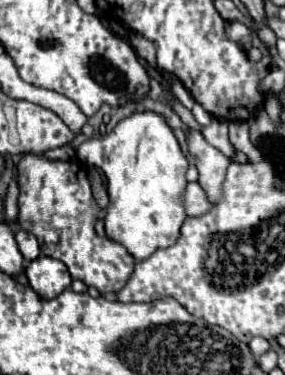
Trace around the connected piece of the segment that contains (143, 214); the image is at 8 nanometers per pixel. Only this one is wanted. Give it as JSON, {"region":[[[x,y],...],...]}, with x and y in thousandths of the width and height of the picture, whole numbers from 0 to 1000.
{"region":[[[509,293],[446,309],[389,357],[312,368],[277,384],[270,421],[368,459],[389,533],[368,576],[368,613],[389,640],[432,651],[474,693],[509,693],[551,661],[586,661],[621,645],[628,608],[656,581],[642,544],[663,432],[565,304]]]}

